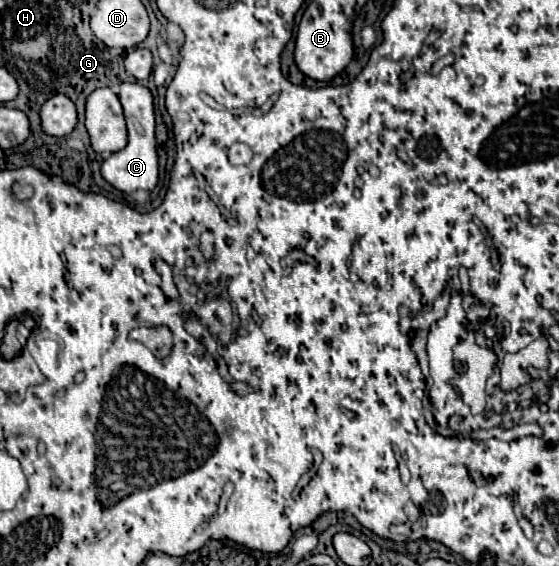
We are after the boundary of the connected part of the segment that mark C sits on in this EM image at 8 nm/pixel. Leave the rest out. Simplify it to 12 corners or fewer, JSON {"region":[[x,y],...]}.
{"region":[[123,82],[129,142],[103,178],[117,190],[159,182],[155,104],[147,86]]}

